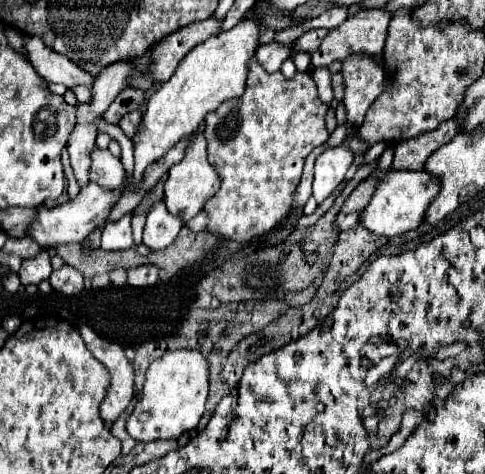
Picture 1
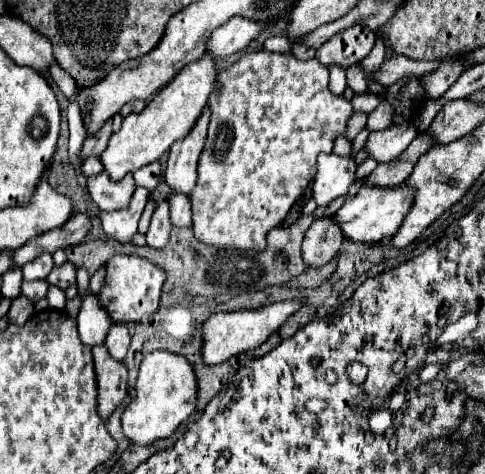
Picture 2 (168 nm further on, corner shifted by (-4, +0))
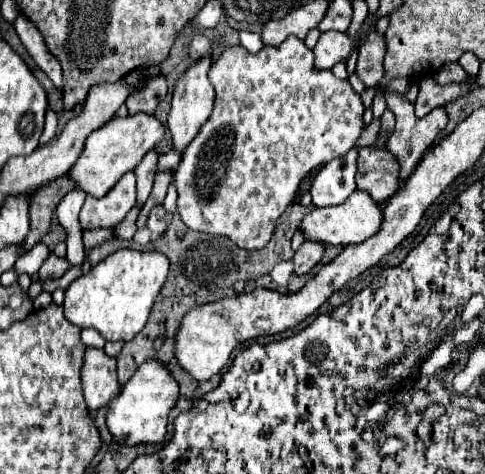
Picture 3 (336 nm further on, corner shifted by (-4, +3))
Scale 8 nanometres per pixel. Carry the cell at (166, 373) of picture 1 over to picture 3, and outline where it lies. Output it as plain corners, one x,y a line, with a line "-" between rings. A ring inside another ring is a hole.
144,363
120,389
106,411
106,425
112,433
112,439
122,445
140,445
140,443
160,443
166,437
166,421
170,409
178,399
178,383
172,381
172,375
160,367
160,363

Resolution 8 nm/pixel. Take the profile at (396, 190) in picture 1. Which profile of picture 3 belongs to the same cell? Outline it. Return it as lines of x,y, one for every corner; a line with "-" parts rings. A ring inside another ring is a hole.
354,191
342,205
312,209
310,213
306,213
302,217
302,221
298,223
298,229
302,231
306,241
346,247
346,245
362,243
368,237
372,237
372,233
376,233
382,225
382,219
384,219
382,213
384,213
382,205
372,203
372,199
368,199
368,195
364,195
364,191

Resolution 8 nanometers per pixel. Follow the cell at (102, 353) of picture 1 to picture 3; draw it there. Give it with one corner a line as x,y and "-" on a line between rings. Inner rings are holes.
86,349
82,363
82,387
86,389
86,407
92,415
96,409
106,407
120,393
116,361
102,349

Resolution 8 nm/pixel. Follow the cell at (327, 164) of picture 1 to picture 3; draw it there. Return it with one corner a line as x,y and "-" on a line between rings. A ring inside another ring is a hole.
352,147
346,155
332,159
318,171
310,187
312,203
316,207
340,205
348,195
356,191
356,183
354,183
356,157
358,157
358,149

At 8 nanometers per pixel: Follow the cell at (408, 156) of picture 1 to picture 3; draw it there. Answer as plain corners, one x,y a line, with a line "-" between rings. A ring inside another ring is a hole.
362,147
358,149
358,171
356,171
356,189
366,191
376,203
384,203
398,189
398,163
392,159
392,153
384,147

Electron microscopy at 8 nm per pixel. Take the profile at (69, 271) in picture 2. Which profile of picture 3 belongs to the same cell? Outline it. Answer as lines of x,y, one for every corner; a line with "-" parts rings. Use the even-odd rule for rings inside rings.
50,253
48,259
42,263
38,275
40,275
42,281
46,281
46,279
58,279
58,277
62,277
66,273
68,267
70,267
70,263
66,259
60,259
54,253

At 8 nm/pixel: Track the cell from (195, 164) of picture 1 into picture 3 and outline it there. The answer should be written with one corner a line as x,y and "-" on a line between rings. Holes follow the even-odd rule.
212,53
204,55
198,59
192,67
188,67
174,85
172,93
172,103
170,103
170,113
168,113
168,131
172,133
174,147
176,149
186,149
188,143
196,137
200,125
208,119
208,113
212,111
212,97
214,97
214,87
208,81
208,69
212,65

